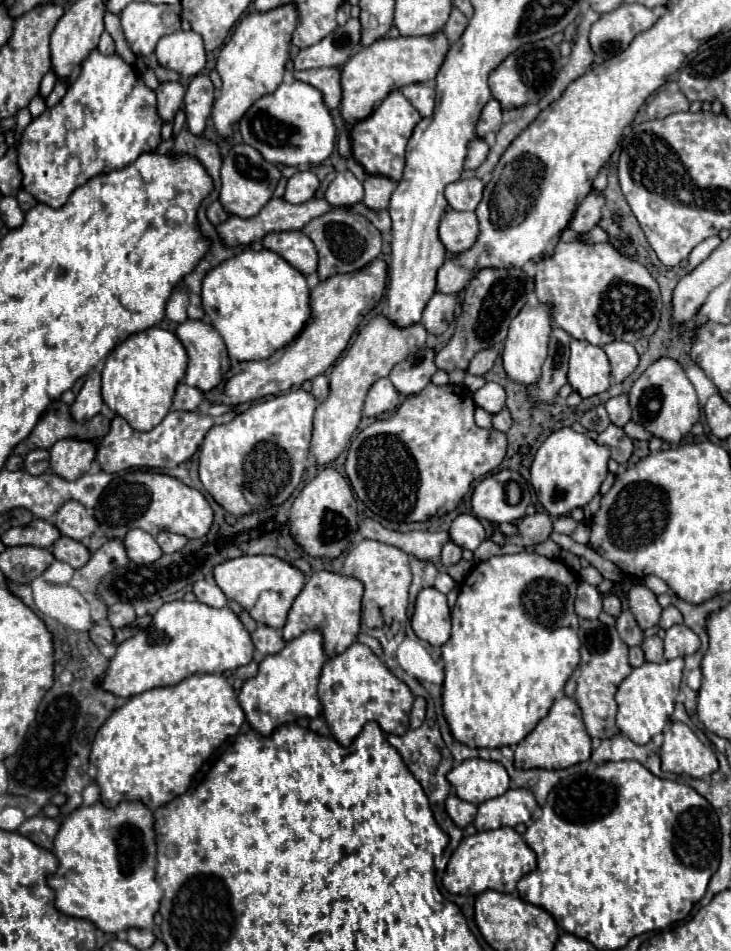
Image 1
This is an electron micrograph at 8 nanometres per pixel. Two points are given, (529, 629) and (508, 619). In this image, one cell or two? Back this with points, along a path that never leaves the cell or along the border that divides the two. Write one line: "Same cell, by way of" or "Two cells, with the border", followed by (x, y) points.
Same cell, by way of (512, 617)

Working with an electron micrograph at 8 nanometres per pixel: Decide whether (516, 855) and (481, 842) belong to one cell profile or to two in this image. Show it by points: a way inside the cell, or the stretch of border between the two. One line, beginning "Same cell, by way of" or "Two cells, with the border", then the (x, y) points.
Same cell, by way of (498, 848)

